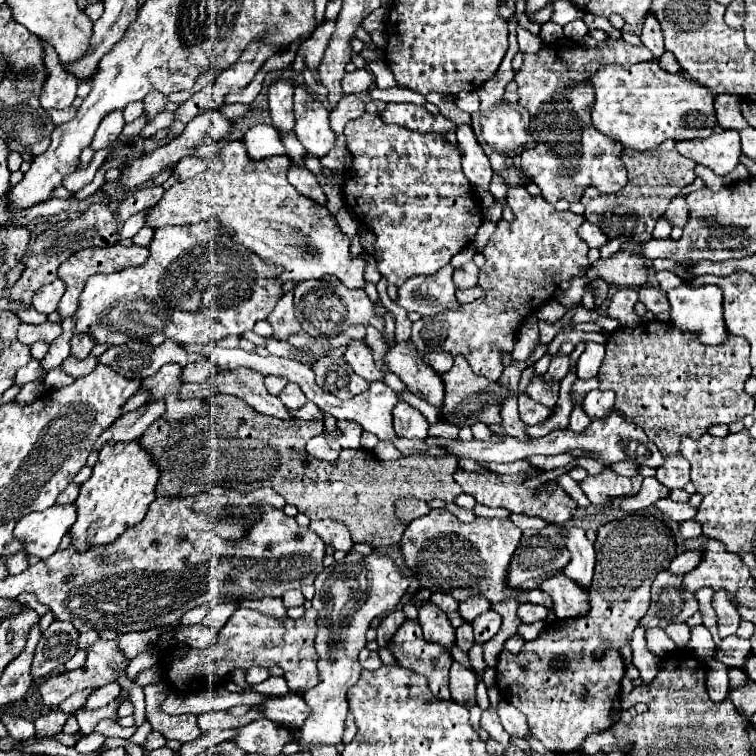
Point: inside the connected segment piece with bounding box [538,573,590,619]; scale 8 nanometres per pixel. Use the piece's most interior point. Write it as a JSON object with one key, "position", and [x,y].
{"position":[569,600]}

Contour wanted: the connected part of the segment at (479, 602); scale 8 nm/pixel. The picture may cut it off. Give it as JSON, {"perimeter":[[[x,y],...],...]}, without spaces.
{"perimeter":[[[476,595],[476,597],[470,597],[470,599],[462,601],[458,611],[460,611],[460,615],[462,615],[466,621],[472,621],[474,617],[478,617],[480,613],[484,613],[484,611],[488,611],[488,609],[490,609],[488,599],[484,599],[482,595]]]}

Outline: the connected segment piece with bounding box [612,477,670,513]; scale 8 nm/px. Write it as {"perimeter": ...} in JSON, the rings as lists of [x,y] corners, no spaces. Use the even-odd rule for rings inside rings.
{"perimeter":[[[646,477],[642,483],[642,489],[640,493],[636,495],[630,495],[626,499],[616,499],[612,503],[618,503],[624,511],[638,511],[638,509],[646,509],[650,505],[654,505],[656,499],[666,499],[670,495],[670,489],[664,487],[658,479],[654,477]]]}

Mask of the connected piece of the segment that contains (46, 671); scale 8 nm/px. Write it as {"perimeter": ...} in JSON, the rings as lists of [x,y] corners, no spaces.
{"perimeter":[[[54,621],[42,635],[32,663],[32,677],[40,679],[64,667],[64,663],[76,655],[80,633],[70,621]]]}

